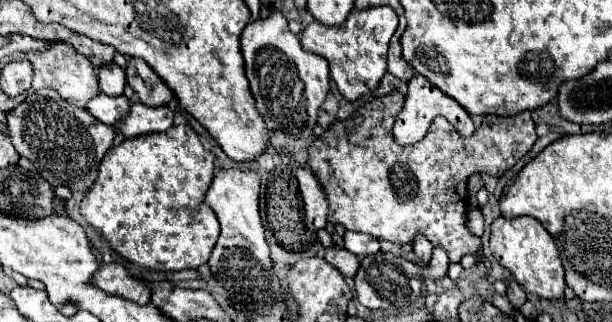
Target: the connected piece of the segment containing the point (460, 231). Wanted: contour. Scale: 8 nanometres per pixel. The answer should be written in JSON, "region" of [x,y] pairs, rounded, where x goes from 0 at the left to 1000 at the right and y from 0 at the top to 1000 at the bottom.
{"region":[[[639,286],[596,317],[574,366],[547,379],[531,404],[508,453],[502,516],[518,547],[538,621],[538,689],[557,696],[577,720],[596,720],[619,745],[636,745],[645,758],[668,758],[688,720],[701,739],[708,764],[721,764],[737,814],[753,814],[760,789],[779,795],[786,770],[786,739],[773,733],[760,708],[763,652],[763,553],[773,534],[796,534],[799,547],[822,547],[842,516],[874,447],[874,385],[868,348],[851,348],[842,360],[789,360],[789,385],[773,422],[757,429],[730,366],[714,360],[704,379],[698,422],[675,453],[652,453],[642,435],[642,379],[658,342],[662,298]]]}

